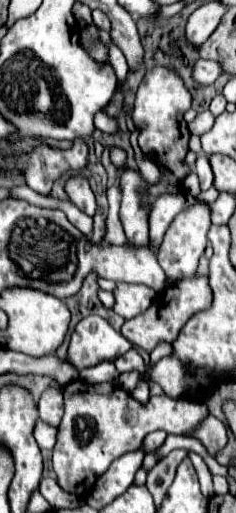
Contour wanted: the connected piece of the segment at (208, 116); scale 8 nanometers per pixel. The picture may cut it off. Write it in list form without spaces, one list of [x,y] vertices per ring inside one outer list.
[[[205,110],[189,124],[189,130],[191,130],[191,134],[205,134],[213,128],[213,124],[215,124],[215,116],[209,110]]]

